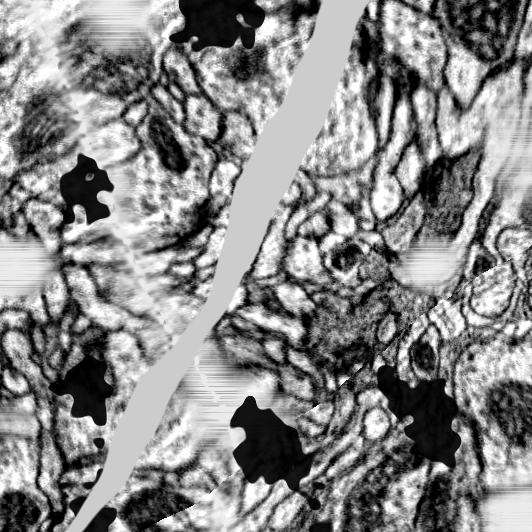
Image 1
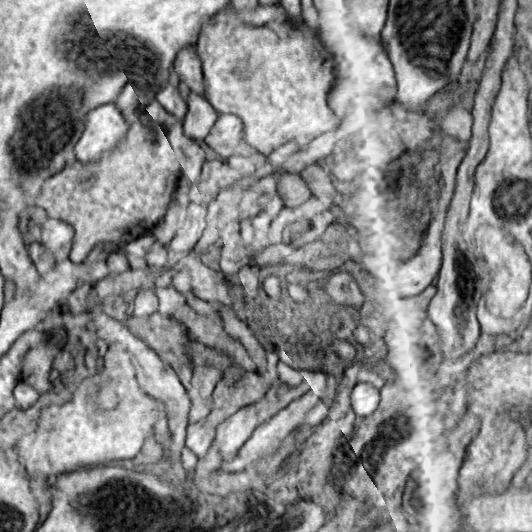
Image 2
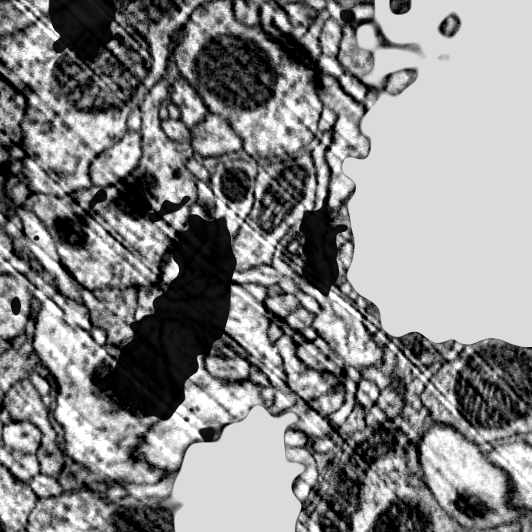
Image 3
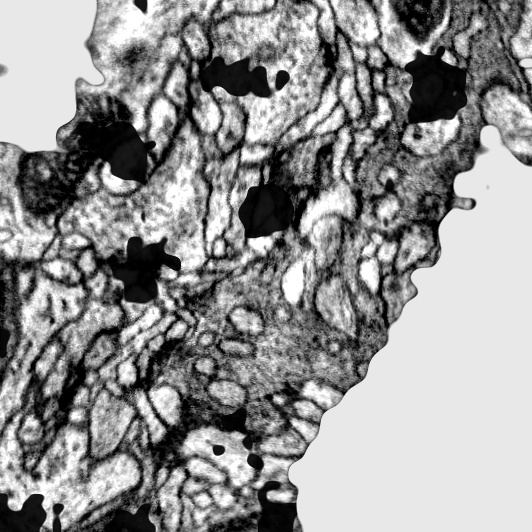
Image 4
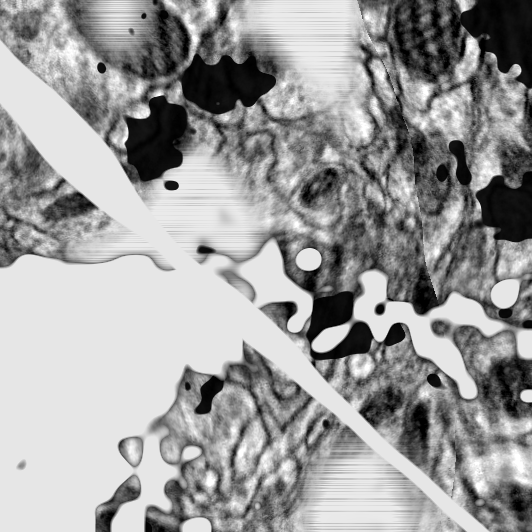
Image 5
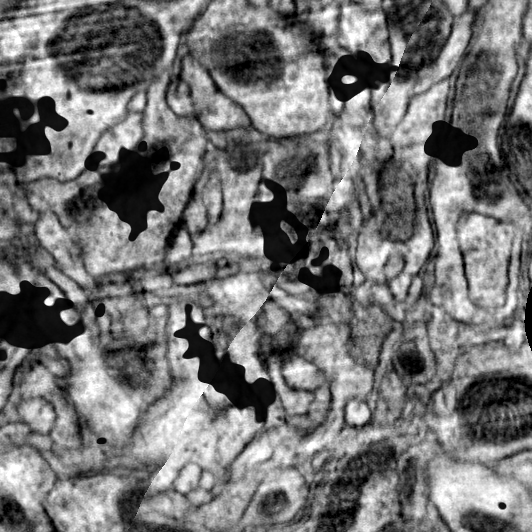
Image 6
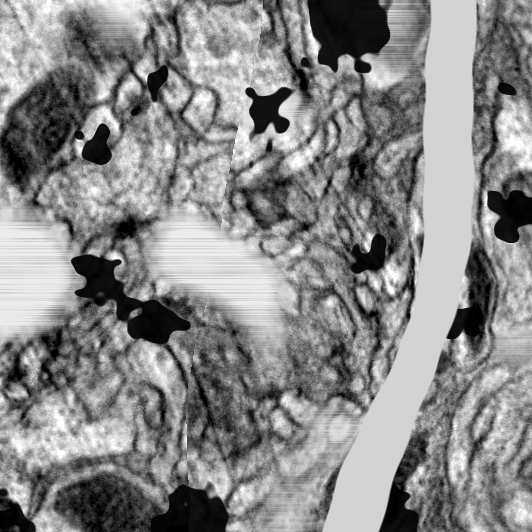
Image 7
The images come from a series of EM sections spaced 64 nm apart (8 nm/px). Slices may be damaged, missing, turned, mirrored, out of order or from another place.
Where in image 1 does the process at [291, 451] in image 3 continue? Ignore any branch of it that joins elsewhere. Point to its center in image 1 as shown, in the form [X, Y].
[287, 510]

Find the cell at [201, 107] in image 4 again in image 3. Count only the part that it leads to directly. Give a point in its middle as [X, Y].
[214, 138]

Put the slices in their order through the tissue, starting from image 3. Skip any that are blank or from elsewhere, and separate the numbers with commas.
3, 6, 5, 1, 2, 7, 4

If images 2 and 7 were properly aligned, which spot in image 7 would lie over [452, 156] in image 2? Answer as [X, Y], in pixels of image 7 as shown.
[411, 144]

